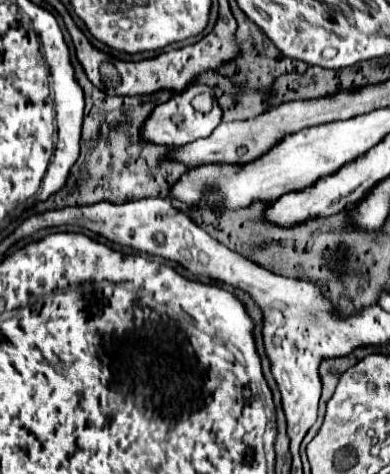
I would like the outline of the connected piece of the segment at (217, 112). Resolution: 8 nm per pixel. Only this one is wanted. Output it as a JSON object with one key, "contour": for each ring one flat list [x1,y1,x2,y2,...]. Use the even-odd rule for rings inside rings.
{"contour":[[191,85,187,87,183,93,177,93,173,95,169,101,157,105,153,109,153,113,145,119,145,125,141,125,141,139,143,141,153,141,155,145,173,145,173,147,181,147,181,145,187,145,195,139,201,139,201,137,209,137,211,131,219,125,221,121,221,109,217,105,217,101,213,99,211,103,211,109,209,111,199,111,195,109,195,97,199,95,213,95,209,87,205,85]]}

